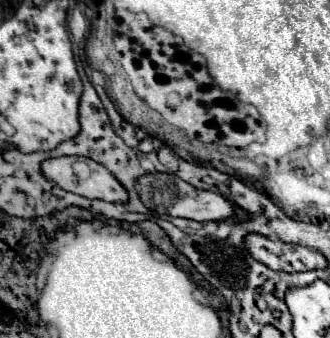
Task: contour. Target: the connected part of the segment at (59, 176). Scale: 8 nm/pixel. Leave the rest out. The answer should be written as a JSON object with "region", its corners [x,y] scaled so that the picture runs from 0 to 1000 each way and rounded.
{"region":[[[173,464],[142,470],[130,518],[167,536],[185,559],[252,577],[264,589],[312,589],[330,601],[385,601],[385,559],[306,482],[270,464]]]}

